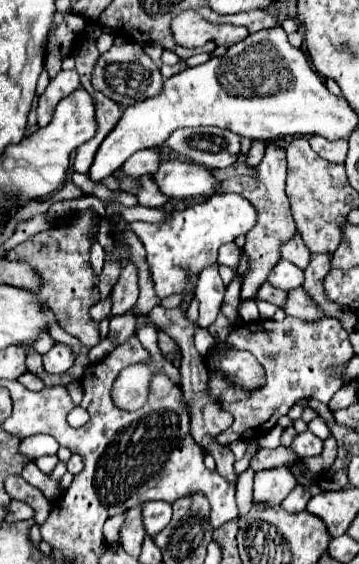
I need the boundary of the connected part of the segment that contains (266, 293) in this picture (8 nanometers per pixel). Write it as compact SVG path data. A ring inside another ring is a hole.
M270 283L262 285L260 291L258 291L258 299L264 299L264 301L268 301L268 303L274 303L274 305L280 307L280 309L284 309L284 301L286 301L286 297L288 297L286 291L276 289L276 287L272 287Z

